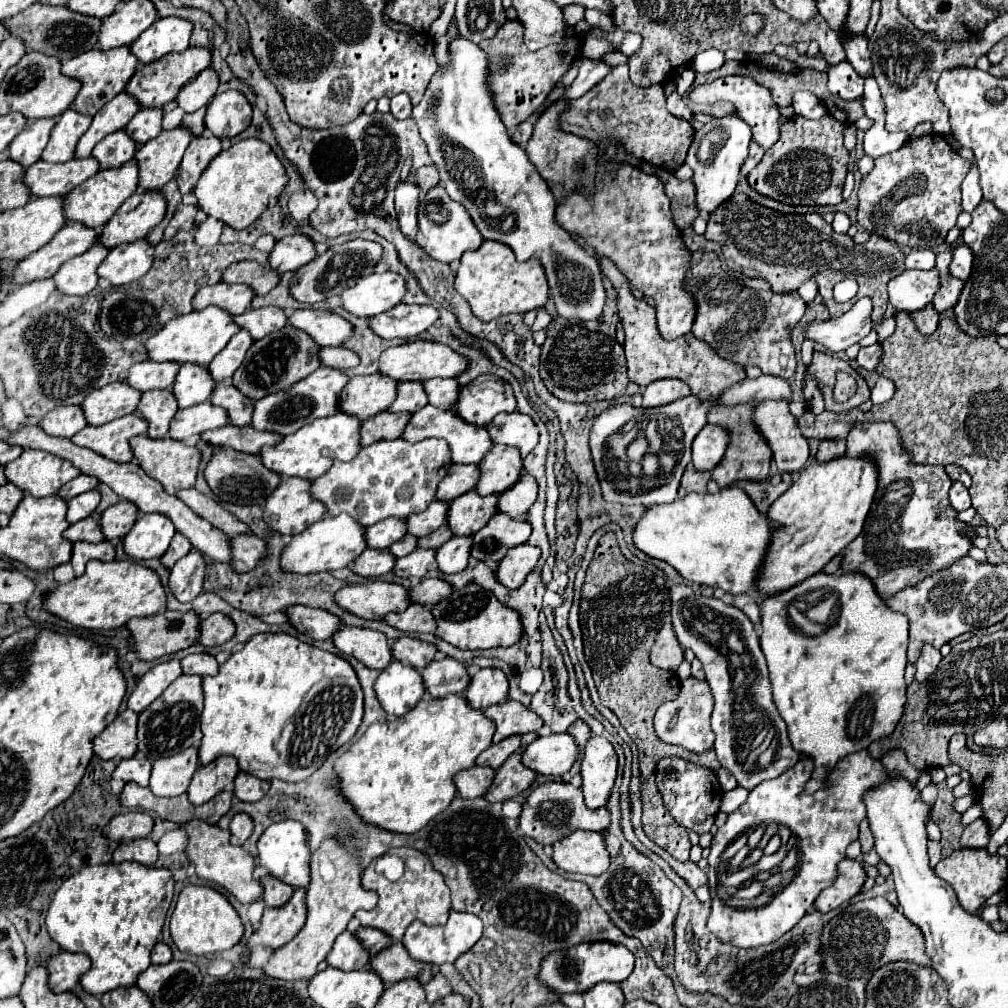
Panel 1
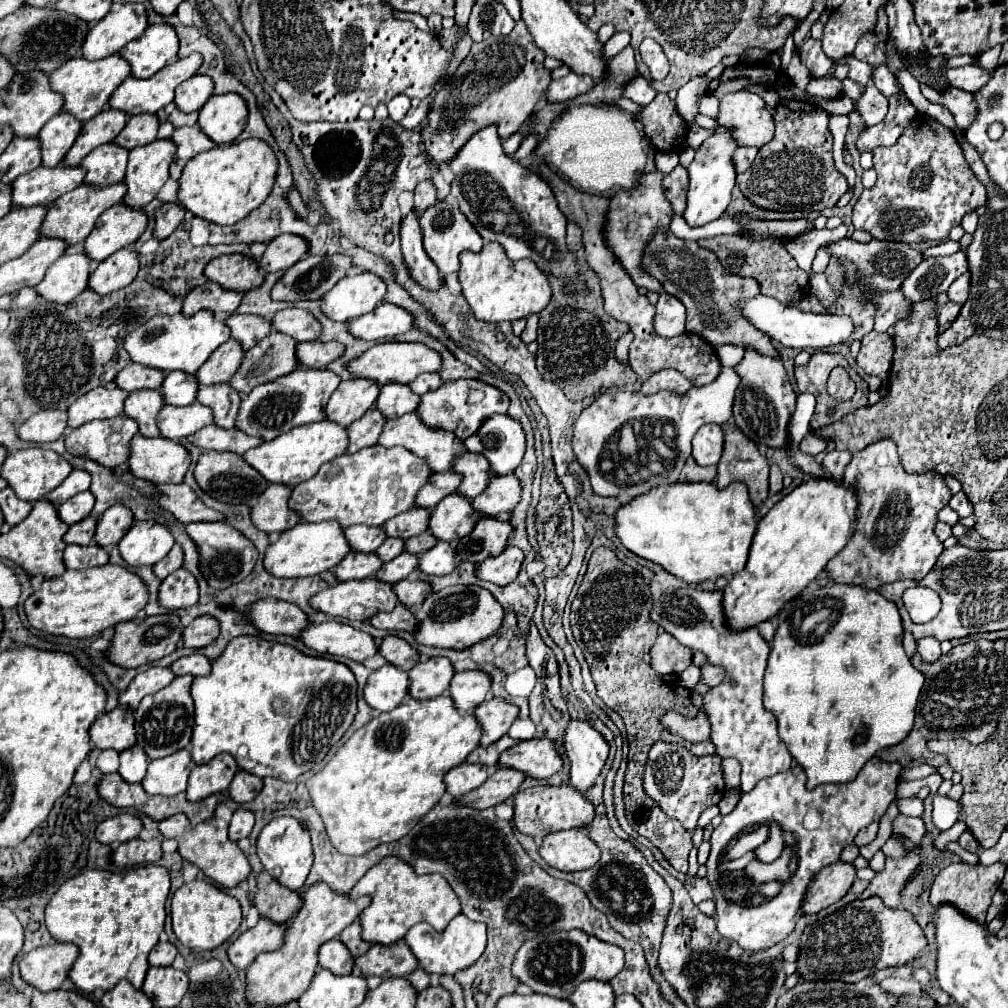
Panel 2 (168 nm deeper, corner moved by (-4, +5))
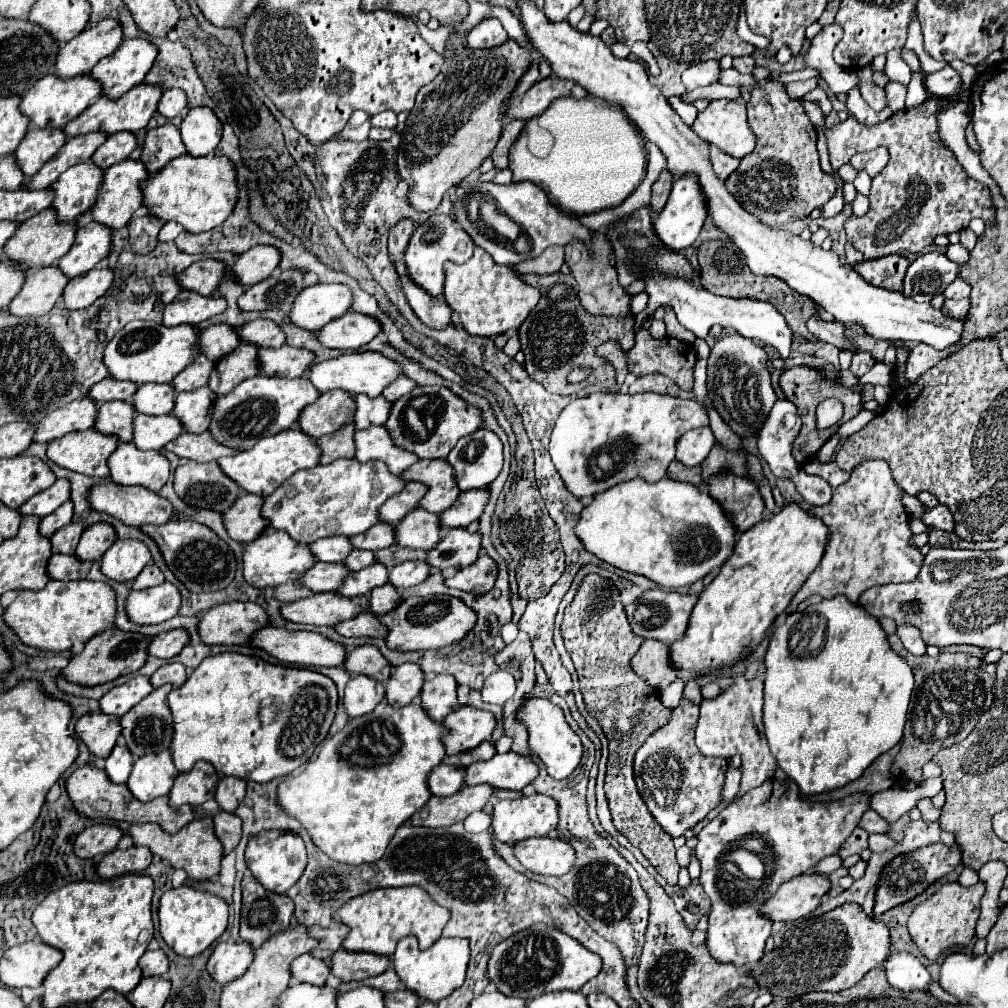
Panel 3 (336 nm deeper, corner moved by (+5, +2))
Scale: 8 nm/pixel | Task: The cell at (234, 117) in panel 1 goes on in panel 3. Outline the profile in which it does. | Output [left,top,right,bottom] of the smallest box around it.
[179,108,221,156]

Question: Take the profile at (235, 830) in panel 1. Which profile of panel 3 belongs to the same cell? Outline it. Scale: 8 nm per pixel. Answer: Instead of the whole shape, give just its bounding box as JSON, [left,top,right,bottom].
[213,810,241,854]

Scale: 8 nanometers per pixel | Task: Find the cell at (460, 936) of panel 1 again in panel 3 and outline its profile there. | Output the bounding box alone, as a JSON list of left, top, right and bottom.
[393,936,469,1002]

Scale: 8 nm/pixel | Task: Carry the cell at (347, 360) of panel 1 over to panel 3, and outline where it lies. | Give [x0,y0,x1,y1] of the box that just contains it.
[257,346,313,378]

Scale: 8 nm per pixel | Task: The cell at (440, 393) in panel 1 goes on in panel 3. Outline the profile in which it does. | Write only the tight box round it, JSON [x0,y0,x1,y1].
[383,376,417,402]

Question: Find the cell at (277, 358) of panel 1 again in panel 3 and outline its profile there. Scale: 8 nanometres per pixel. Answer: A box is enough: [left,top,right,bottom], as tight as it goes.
[209,344,259,394]

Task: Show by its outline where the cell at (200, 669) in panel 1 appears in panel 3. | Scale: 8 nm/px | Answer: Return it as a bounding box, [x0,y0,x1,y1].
[149,662,187,688]

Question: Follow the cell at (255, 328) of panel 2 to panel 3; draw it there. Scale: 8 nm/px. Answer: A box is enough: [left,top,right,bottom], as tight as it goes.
[197,324,241,362]

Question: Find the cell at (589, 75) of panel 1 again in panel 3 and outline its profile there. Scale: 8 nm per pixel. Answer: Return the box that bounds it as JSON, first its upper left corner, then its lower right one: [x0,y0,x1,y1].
[507,78,575,120]

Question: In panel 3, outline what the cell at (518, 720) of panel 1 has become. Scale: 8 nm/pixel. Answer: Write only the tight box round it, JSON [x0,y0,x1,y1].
[443,706,495,754]

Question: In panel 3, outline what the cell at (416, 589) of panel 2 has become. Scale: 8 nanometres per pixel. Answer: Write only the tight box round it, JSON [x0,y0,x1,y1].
[369,584,401,616]

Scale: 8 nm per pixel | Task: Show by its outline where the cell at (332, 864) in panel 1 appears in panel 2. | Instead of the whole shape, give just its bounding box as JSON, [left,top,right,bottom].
[246,881,372,1007]

